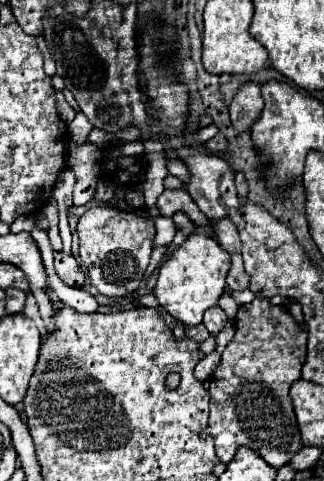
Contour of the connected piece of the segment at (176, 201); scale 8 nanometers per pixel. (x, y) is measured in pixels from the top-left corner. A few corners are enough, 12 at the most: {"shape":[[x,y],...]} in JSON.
{"shape":[[184,188],[164,190],[156,206],[162,216],[176,210],[210,234],[210,222]]}

